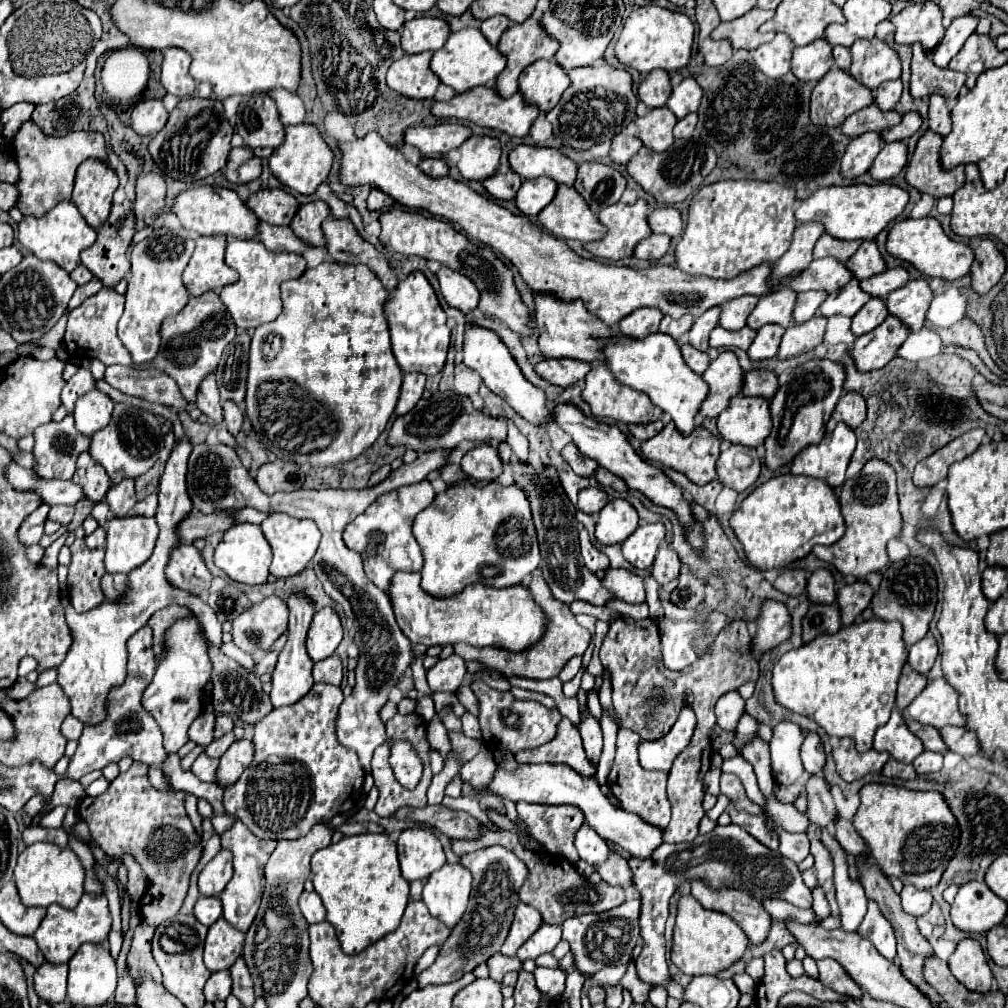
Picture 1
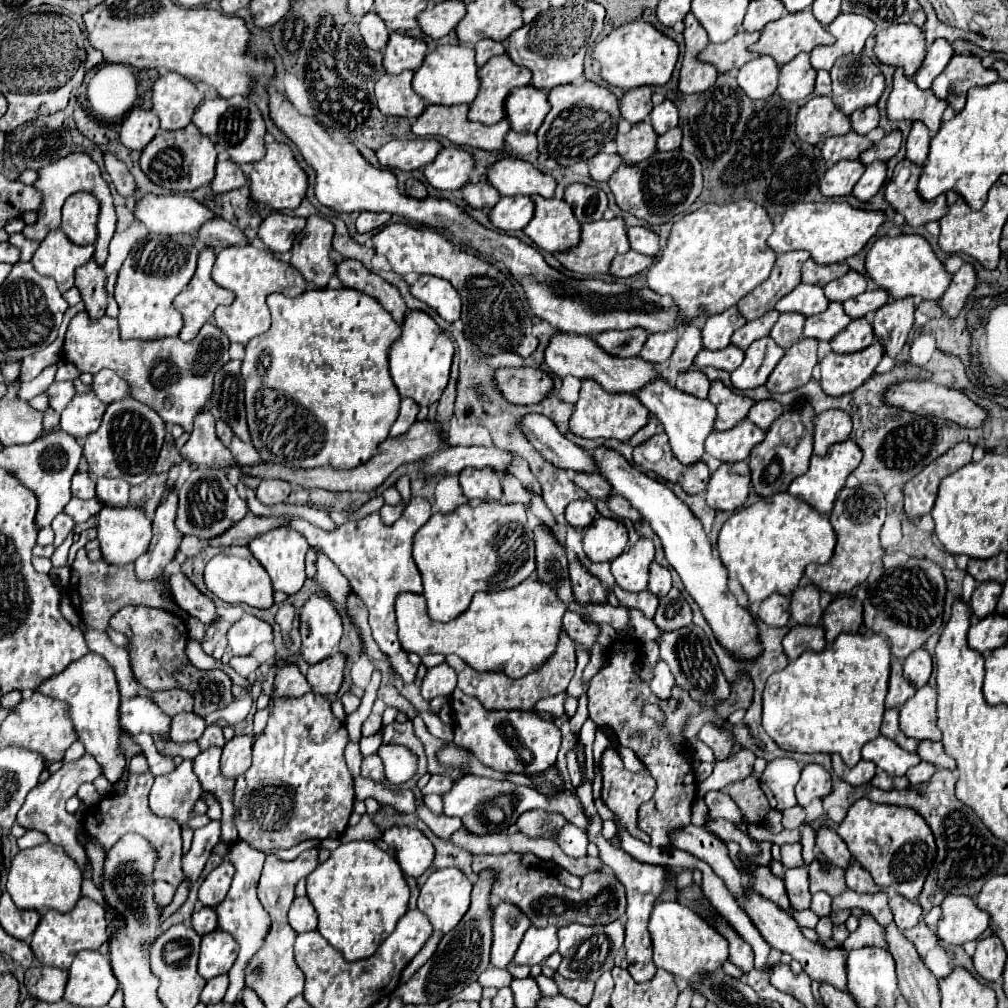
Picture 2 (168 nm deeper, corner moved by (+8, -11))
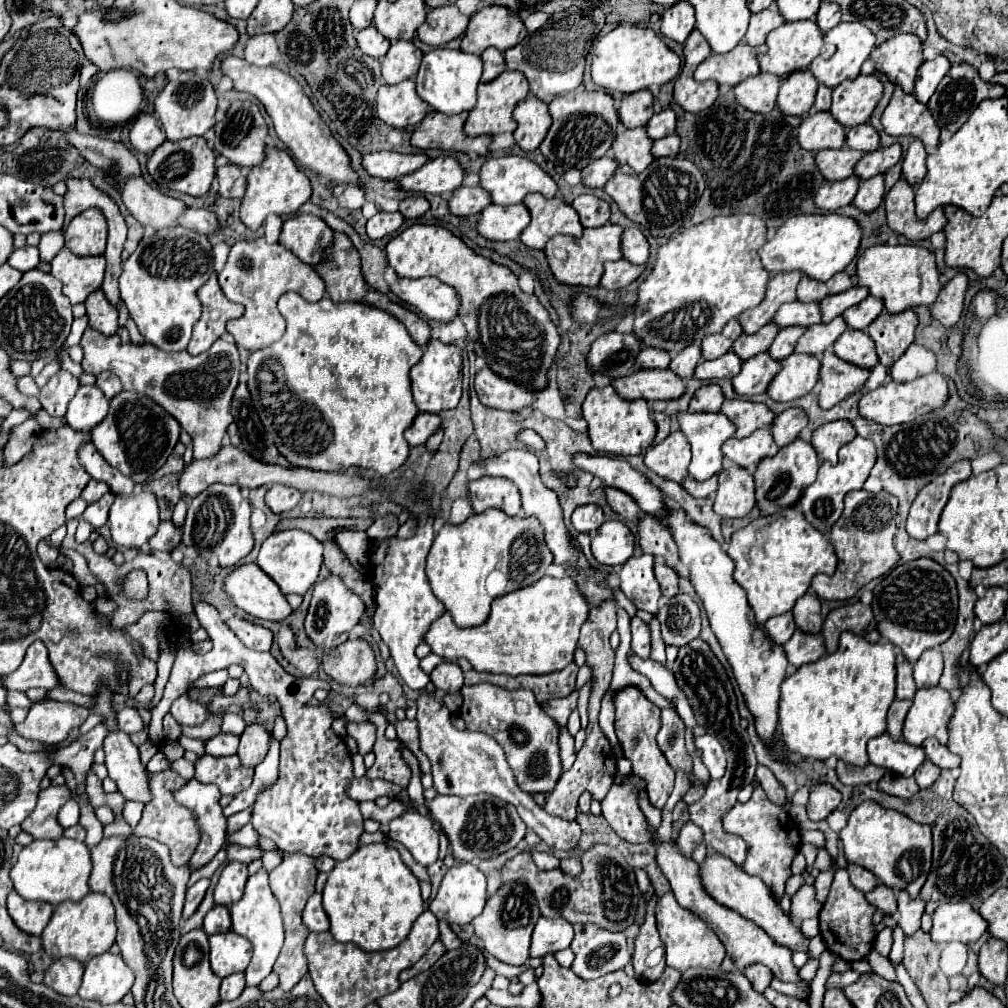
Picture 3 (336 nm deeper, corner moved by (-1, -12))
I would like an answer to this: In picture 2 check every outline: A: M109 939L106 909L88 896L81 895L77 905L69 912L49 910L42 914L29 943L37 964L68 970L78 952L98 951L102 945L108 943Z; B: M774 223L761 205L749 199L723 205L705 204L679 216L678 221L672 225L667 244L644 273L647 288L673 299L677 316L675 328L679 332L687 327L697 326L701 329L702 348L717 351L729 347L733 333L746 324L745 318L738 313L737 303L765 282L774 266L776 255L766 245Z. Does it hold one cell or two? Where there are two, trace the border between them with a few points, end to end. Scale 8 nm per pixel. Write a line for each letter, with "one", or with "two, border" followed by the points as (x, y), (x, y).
A: one
B: two, border (736, 305), (731, 305), (721, 313), (709, 315), (700, 327)

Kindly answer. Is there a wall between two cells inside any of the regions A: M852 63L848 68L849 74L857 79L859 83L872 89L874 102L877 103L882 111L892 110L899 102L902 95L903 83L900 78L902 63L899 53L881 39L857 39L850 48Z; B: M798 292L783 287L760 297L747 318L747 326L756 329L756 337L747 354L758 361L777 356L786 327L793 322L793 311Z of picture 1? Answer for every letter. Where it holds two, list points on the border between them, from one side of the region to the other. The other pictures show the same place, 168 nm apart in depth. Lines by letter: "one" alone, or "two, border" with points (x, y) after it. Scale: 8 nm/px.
A: two, border (899, 78), (885, 80), (872, 90)
B: two, border (784, 328), (775, 323), (767, 323), (756, 330)

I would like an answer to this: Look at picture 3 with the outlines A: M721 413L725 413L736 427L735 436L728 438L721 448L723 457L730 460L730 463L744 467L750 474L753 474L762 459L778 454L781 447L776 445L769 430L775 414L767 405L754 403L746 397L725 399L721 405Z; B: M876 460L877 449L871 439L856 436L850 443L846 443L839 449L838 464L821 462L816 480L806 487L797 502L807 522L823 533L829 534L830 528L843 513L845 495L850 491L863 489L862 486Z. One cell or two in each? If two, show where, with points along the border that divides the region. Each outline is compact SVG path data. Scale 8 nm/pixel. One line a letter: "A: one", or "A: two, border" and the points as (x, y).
A: two, border (768, 428), (757, 428), (744, 438), (734, 436)
B: one

